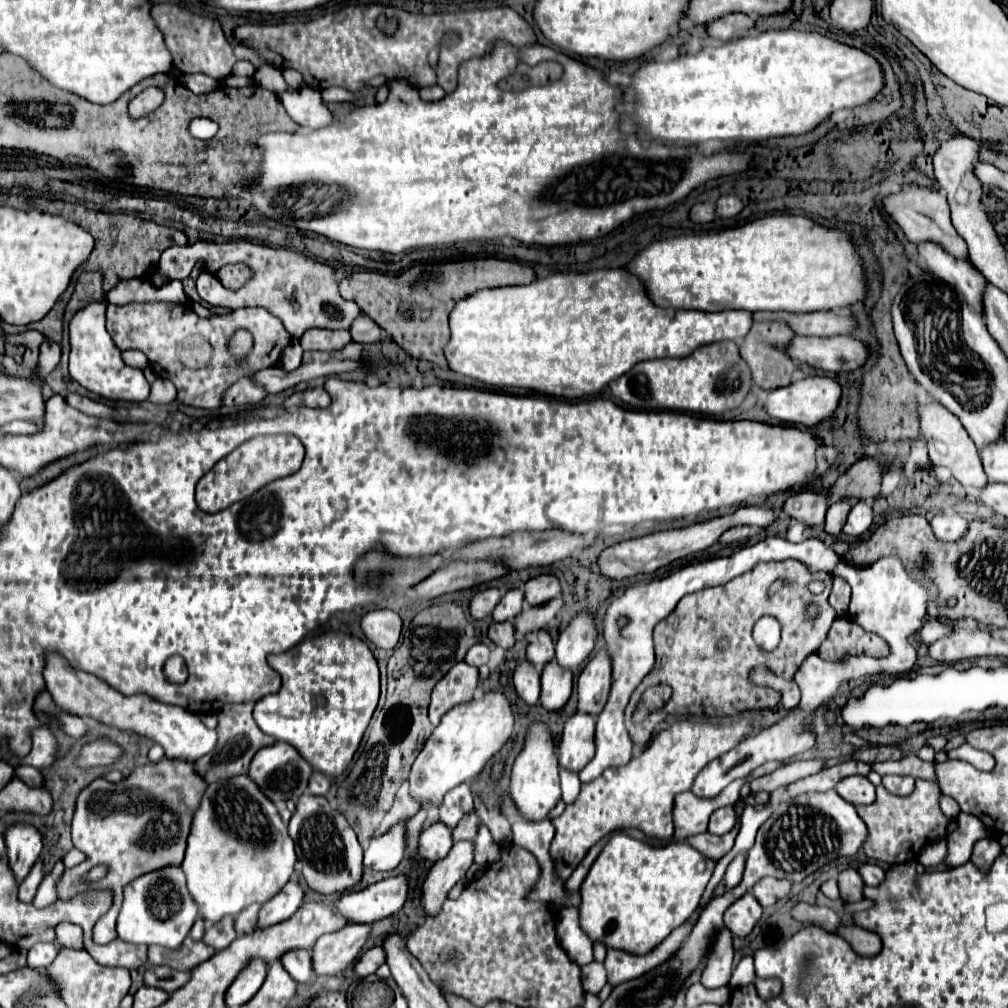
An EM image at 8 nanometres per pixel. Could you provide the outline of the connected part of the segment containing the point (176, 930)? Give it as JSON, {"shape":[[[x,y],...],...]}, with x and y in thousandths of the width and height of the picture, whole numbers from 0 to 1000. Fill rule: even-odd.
{"shape":[[[163,861],[157,865],[143,867],[123,881],[123,897],[117,909],[115,925],[117,931],[131,937],[163,938],[175,942],[185,927],[188,925],[196,901],[185,883],[185,871],[179,861]]]}

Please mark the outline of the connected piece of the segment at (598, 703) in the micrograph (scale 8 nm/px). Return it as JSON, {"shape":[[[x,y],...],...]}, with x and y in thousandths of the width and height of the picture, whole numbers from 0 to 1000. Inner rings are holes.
{"shape":[[[595,645],[585,653],[577,669],[573,671],[573,704],[575,708],[593,710],[599,704],[605,687],[605,651],[601,645]]]}

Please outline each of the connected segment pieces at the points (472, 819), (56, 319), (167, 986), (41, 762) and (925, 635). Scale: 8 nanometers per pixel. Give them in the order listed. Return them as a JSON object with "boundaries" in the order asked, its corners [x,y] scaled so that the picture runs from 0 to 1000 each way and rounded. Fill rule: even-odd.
{"boundaries":[[[[468,804],[466,808],[462,808],[462,812],[458,812],[458,815],[450,821],[450,835],[454,833],[470,833],[470,829],[474,827],[474,821],[478,819],[478,813],[474,812],[472,804]]],[[[67,284],[67,288],[60,294],[56,304],[40,319],[26,323],[26,327],[40,327],[46,335],[50,335],[54,339],[62,339],[62,313],[63,313],[63,306],[67,302],[69,292],[71,292],[71,284]]],[[[153,958],[153,960],[147,960],[143,964],[143,976],[145,978],[161,980],[167,986],[171,986],[173,982],[177,982],[187,970],[188,970],[188,962],[177,964],[177,962],[165,960],[165,958]]],[[[34,722],[31,728],[32,742],[30,748],[20,752],[16,758],[26,758],[34,762],[46,762],[54,756],[58,737],[50,722]]],[[[929,615],[917,619],[917,621],[911,625],[911,631],[913,631],[913,637],[915,637],[915,639],[925,639],[925,637],[929,637],[929,635],[940,631],[940,629],[942,629],[942,621],[935,619],[935,617],[929,617]]]]}

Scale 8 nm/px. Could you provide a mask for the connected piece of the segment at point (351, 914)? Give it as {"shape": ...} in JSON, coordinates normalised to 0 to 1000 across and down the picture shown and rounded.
{"shape":[[[395,867],[377,873],[357,885],[343,887],[333,897],[333,903],[345,915],[373,915],[399,903],[405,891],[405,869]]]}

